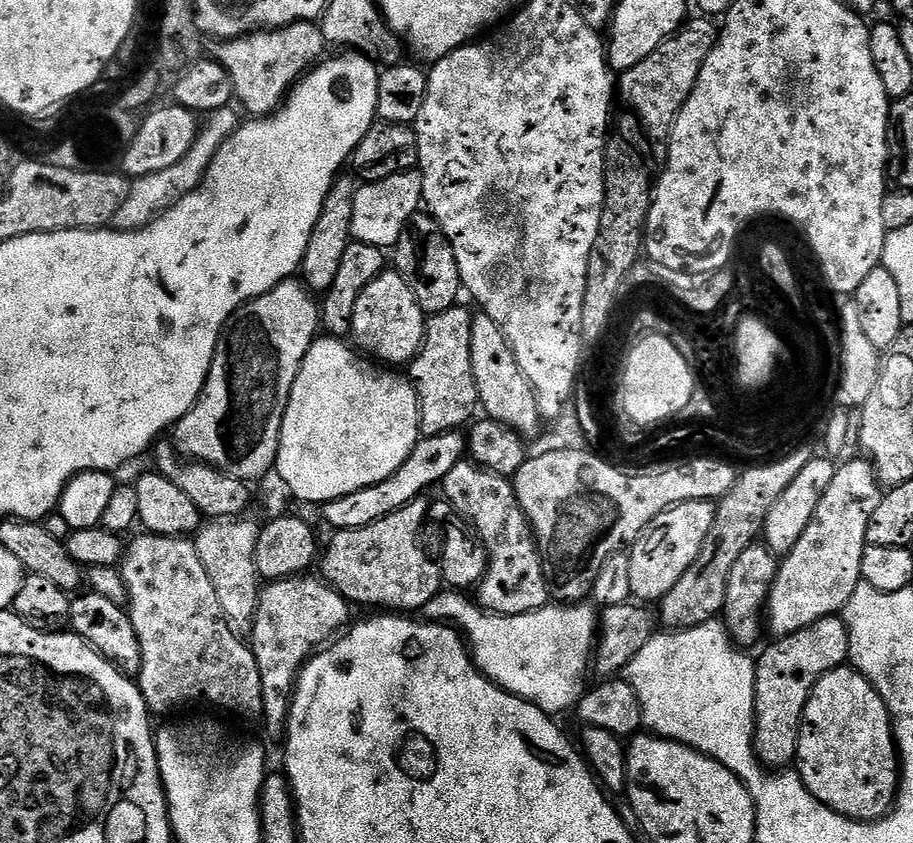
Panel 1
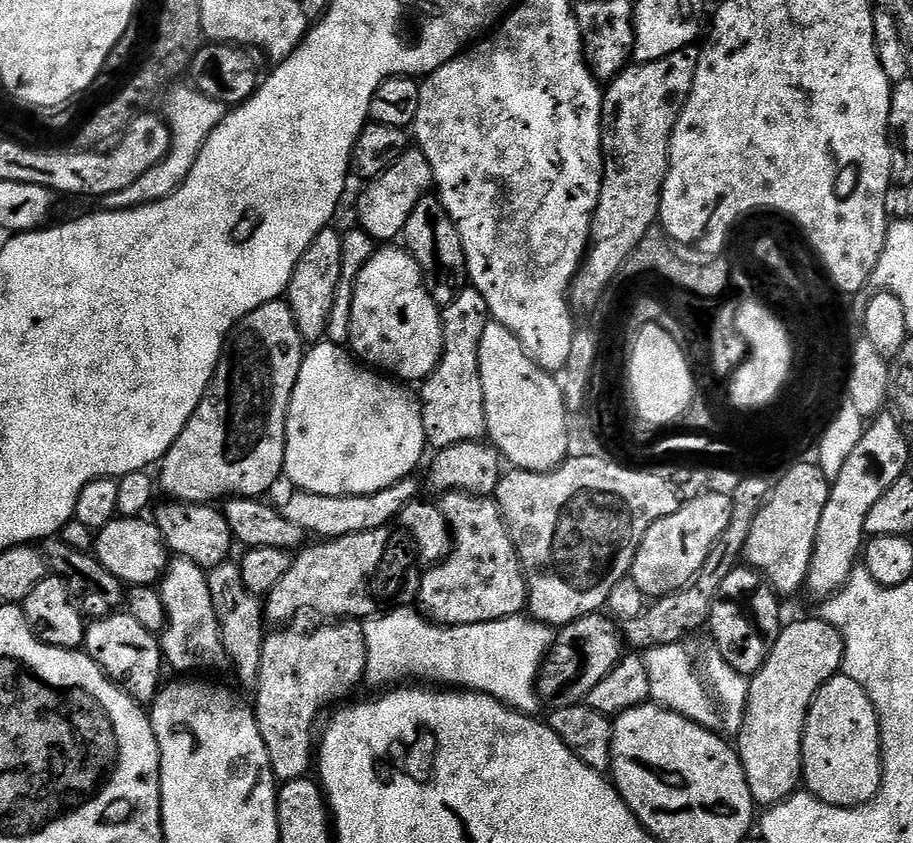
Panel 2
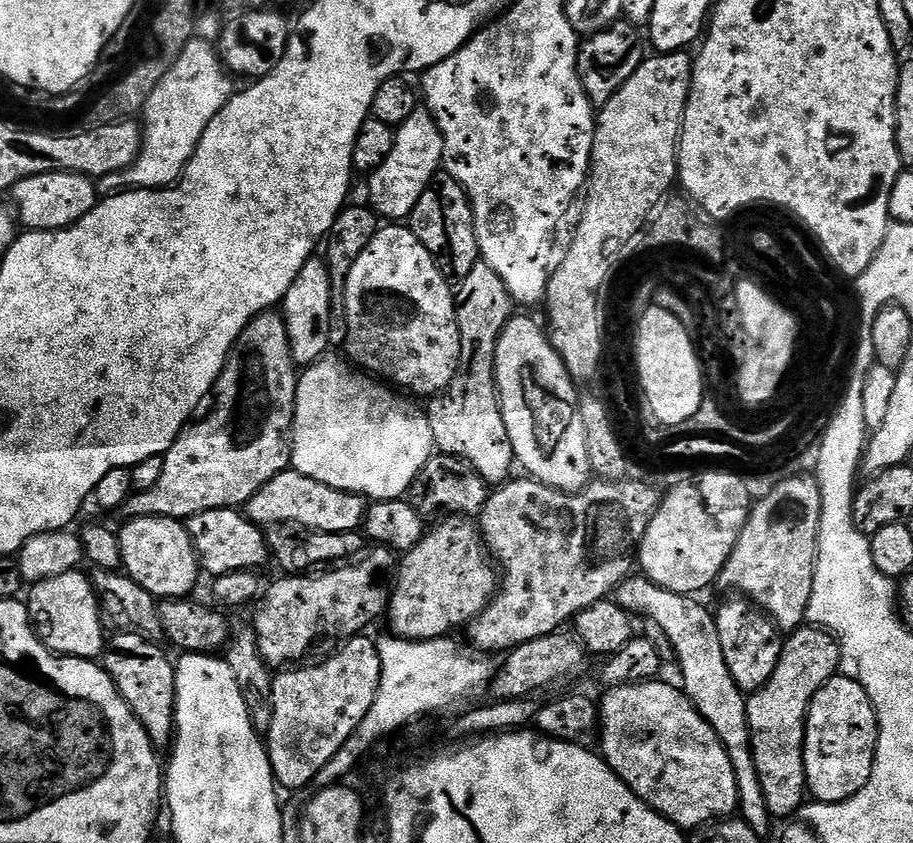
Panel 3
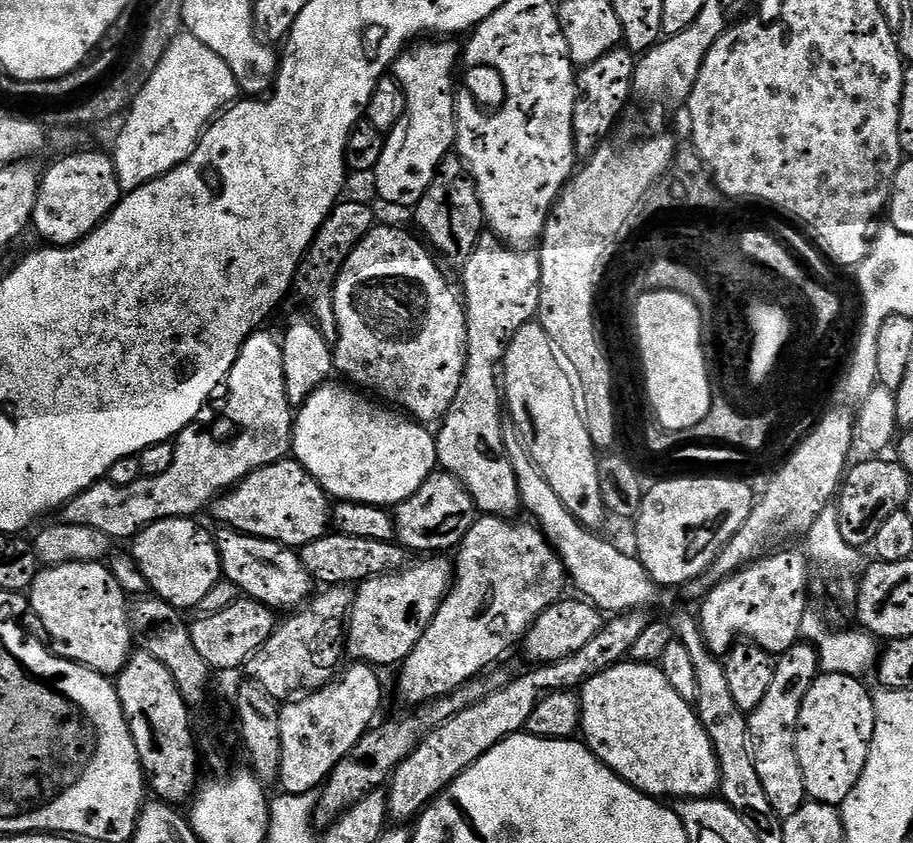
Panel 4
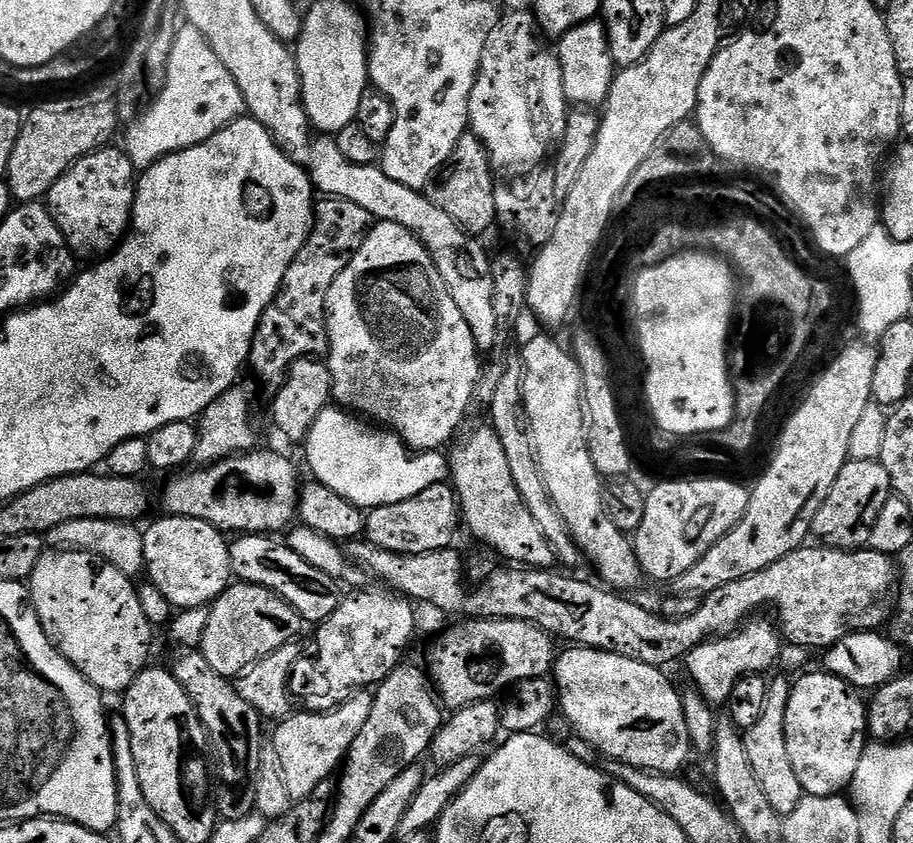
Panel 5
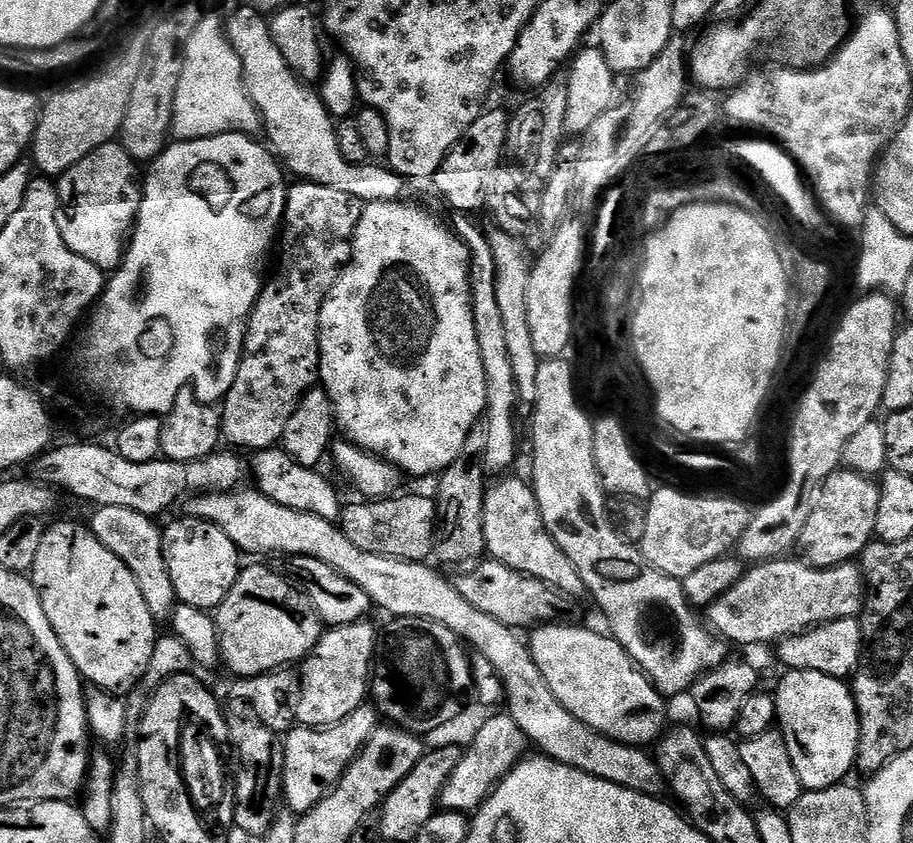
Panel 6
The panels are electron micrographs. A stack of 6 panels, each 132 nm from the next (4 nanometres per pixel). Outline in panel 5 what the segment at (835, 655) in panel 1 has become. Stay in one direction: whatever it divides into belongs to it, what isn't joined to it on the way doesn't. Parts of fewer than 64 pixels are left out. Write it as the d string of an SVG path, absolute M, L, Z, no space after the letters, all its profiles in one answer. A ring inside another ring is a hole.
M773 679L768 685L766 710L762 710L762 718L758 718L756 725L743 733L746 755L754 769L754 778L758 778L770 806L774 806L782 818L794 814L798 802L802 802L806 794L802 790L802 782L798 782L798 774L794 774L790 754L786 751L786 702L791 693L792 684L789 681Z

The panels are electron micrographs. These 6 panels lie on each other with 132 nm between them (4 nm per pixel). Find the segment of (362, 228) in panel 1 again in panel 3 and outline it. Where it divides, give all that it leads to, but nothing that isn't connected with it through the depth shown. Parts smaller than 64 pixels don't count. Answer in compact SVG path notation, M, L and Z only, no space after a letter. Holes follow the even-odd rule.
M418 106L406 122L395 129L394 150L390 150L390 158L378 166L376 172L367 177L368 200L373 212L388 222L404 222L411 217L414 206L418 206L418 198L430 186L437 172L441 171L444 162L444 143L442 134L436 125L436 119L427 107Z

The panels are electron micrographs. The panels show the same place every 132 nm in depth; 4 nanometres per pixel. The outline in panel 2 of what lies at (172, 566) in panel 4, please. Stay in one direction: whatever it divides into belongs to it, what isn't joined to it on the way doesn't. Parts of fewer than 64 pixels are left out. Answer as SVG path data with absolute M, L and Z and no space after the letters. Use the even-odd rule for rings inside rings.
M117 518L94 536L96 560L125 586L155 585L167 572L170 553L155 522L148 518Z

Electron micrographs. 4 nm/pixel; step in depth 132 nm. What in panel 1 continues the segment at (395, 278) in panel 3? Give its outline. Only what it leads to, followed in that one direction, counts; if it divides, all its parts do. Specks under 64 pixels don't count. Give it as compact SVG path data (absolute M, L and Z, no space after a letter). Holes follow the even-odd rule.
M385 270L376 276L362 290L358 298L358 306L354 306L351 335L375 358L381 365L396 366L411 364L424 346L424 329L426 314L422 306L418 306L418 298L414 290L404 281L404 277L395 270Z

